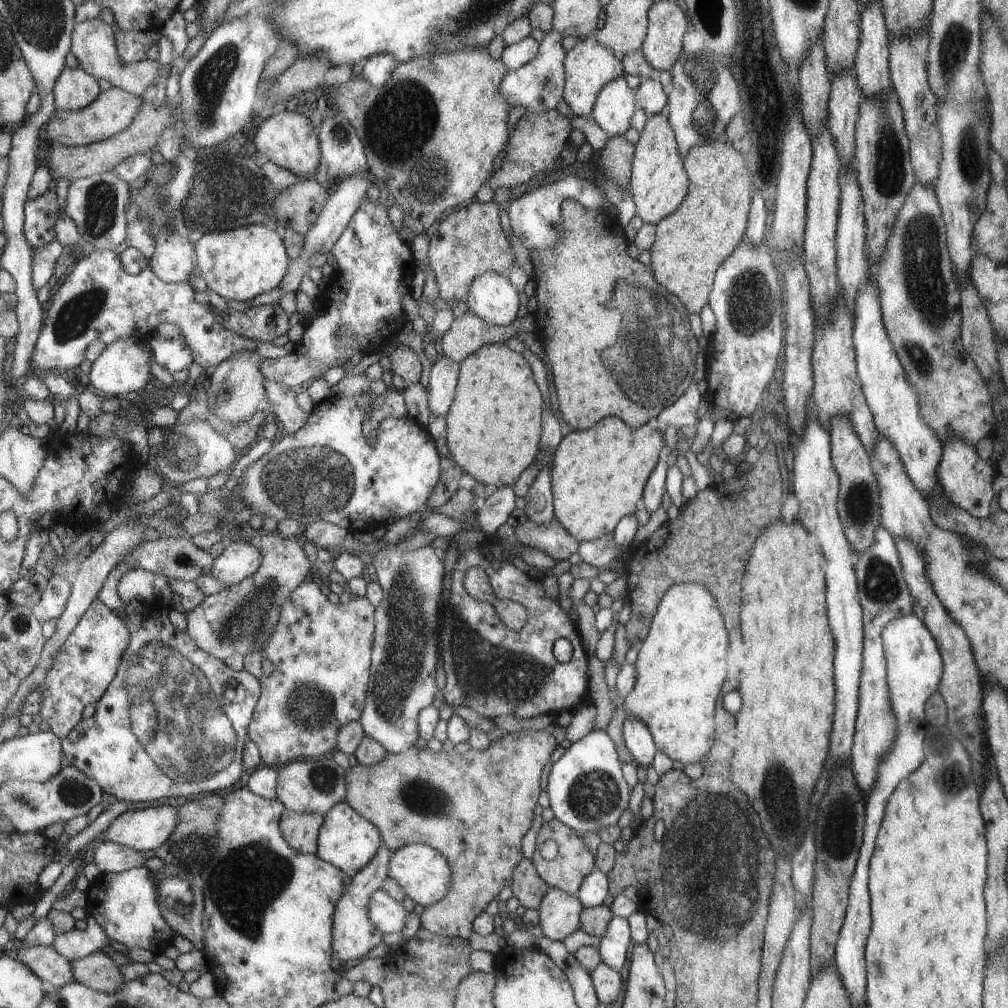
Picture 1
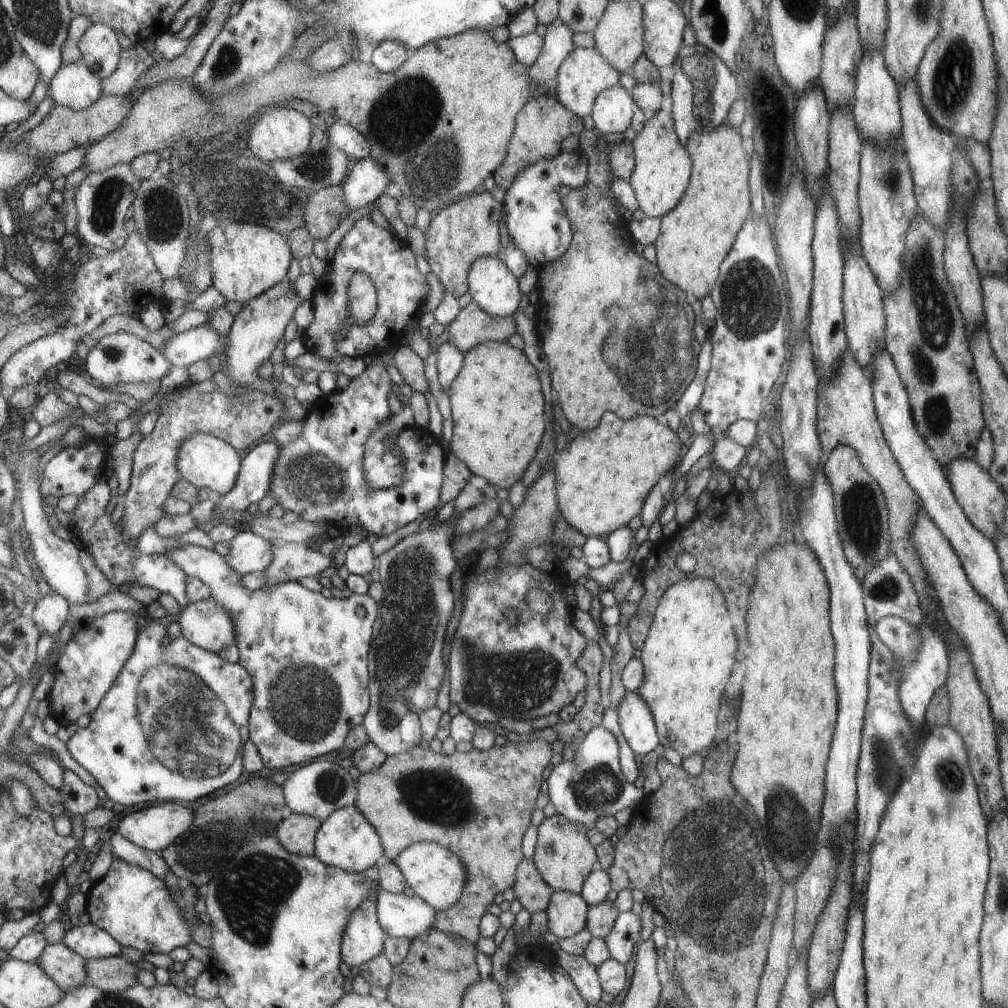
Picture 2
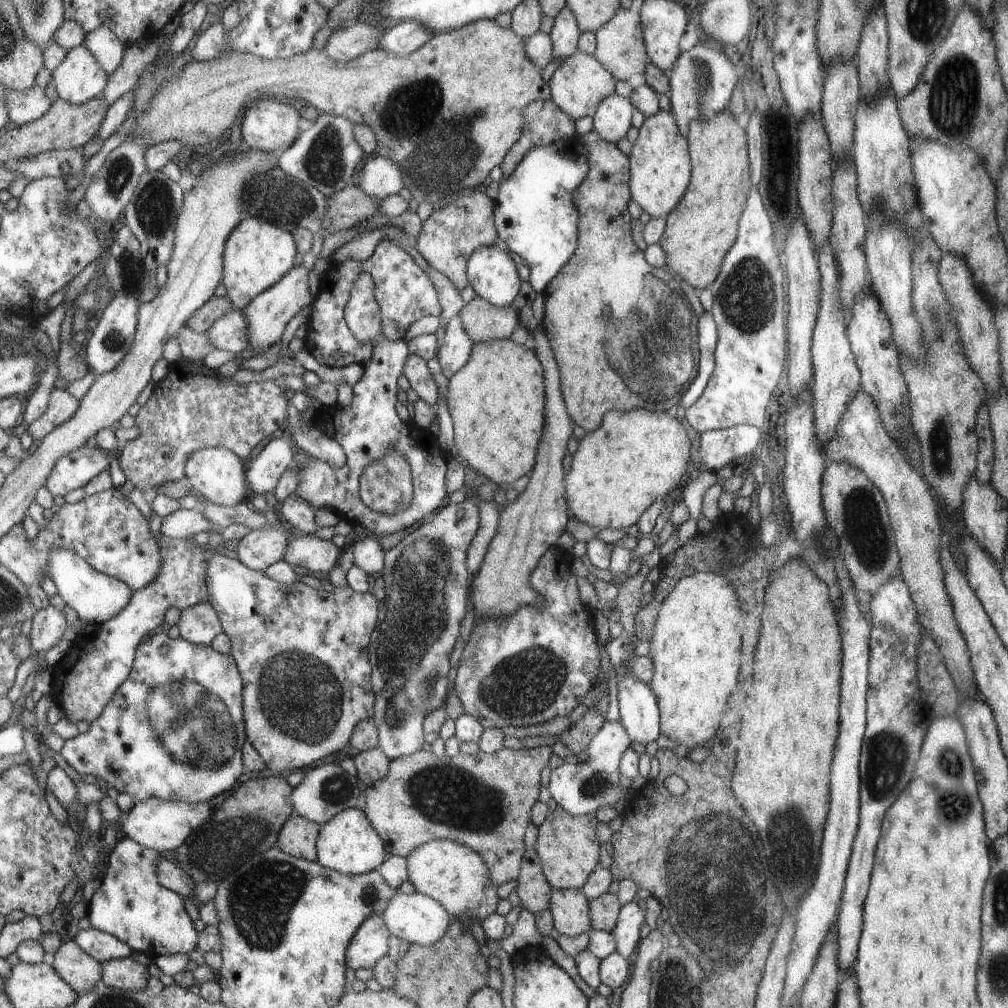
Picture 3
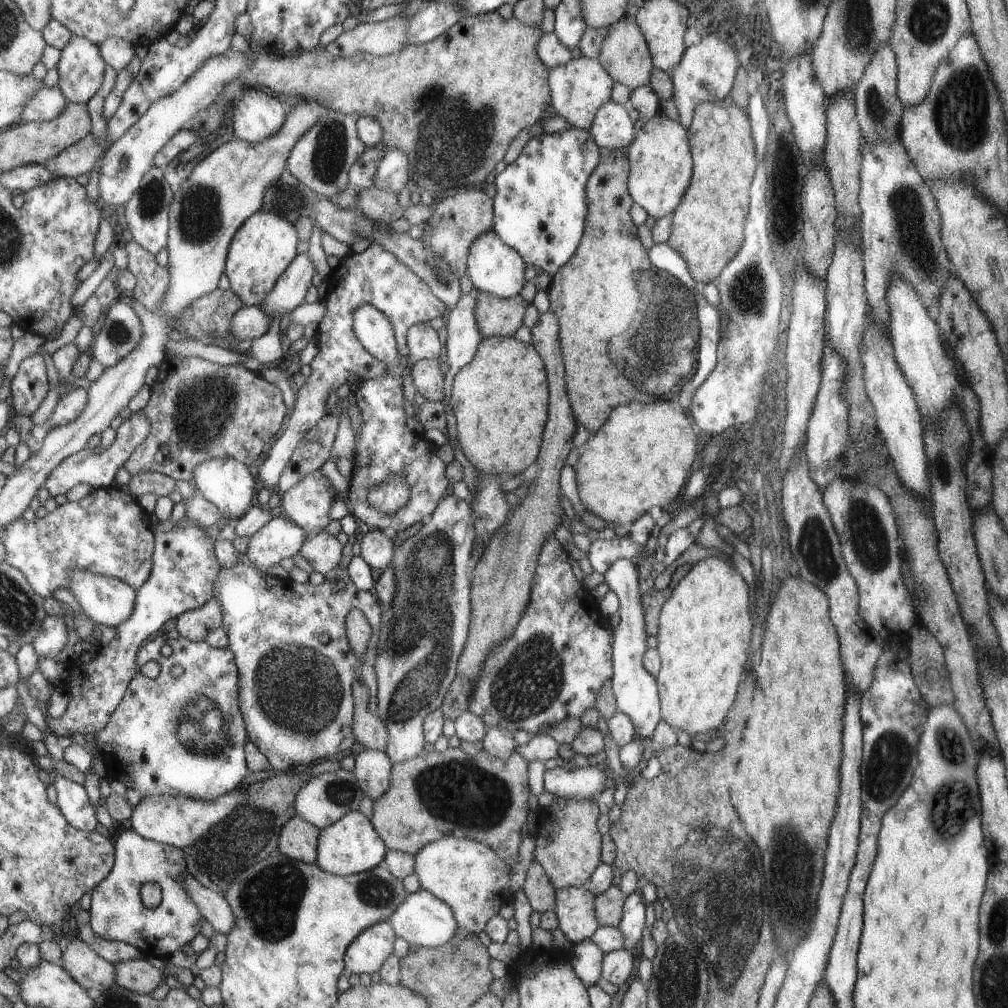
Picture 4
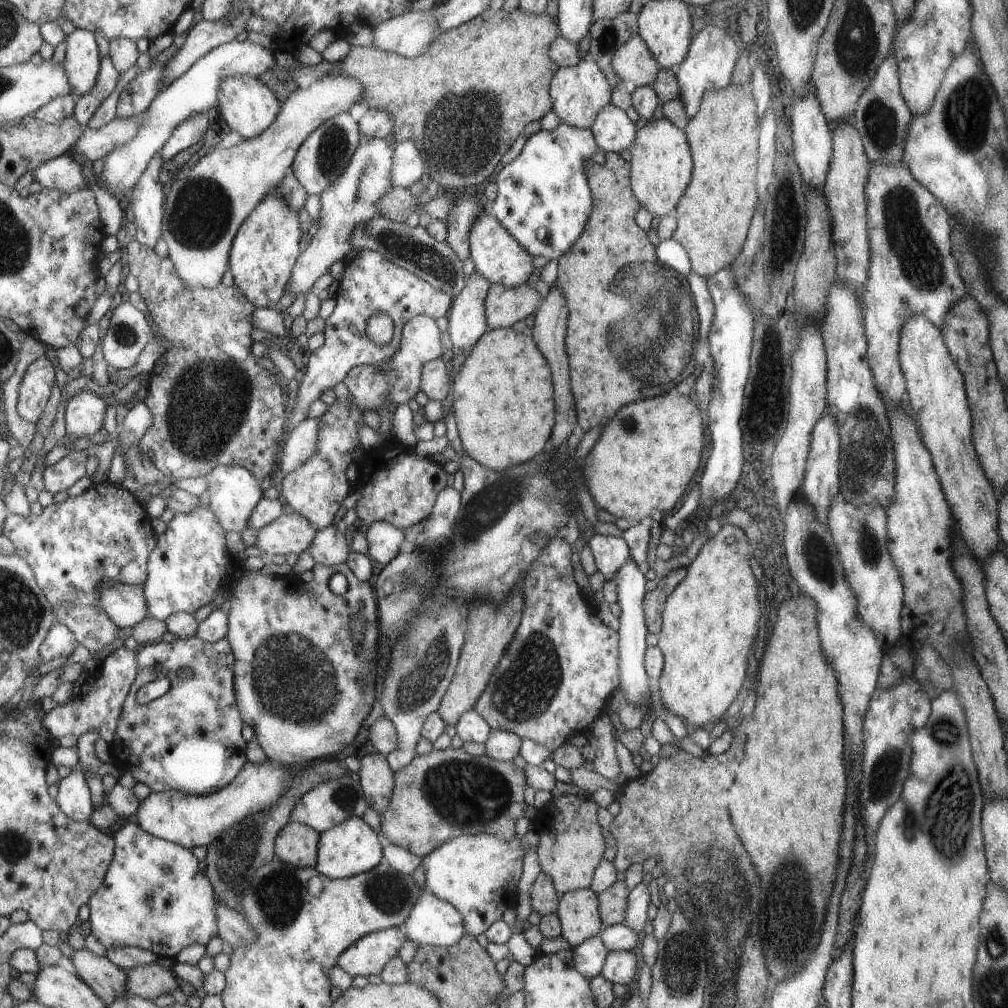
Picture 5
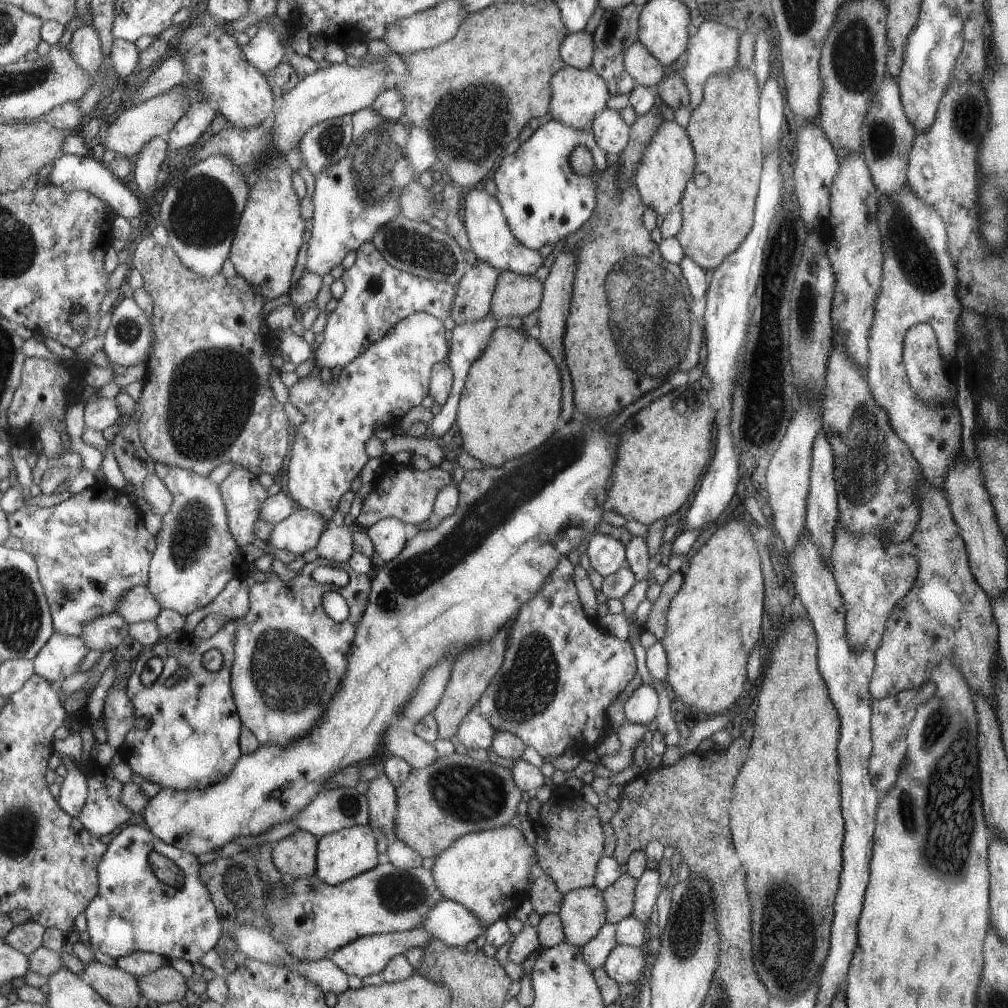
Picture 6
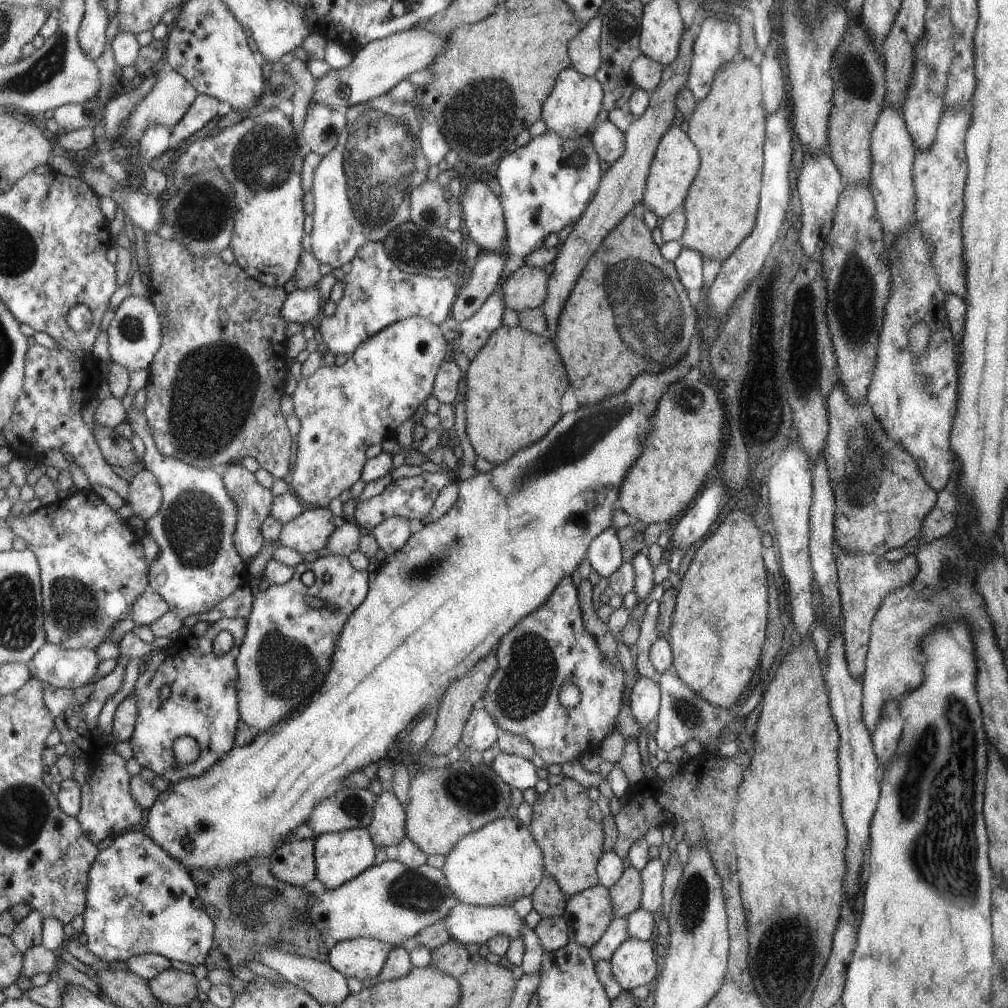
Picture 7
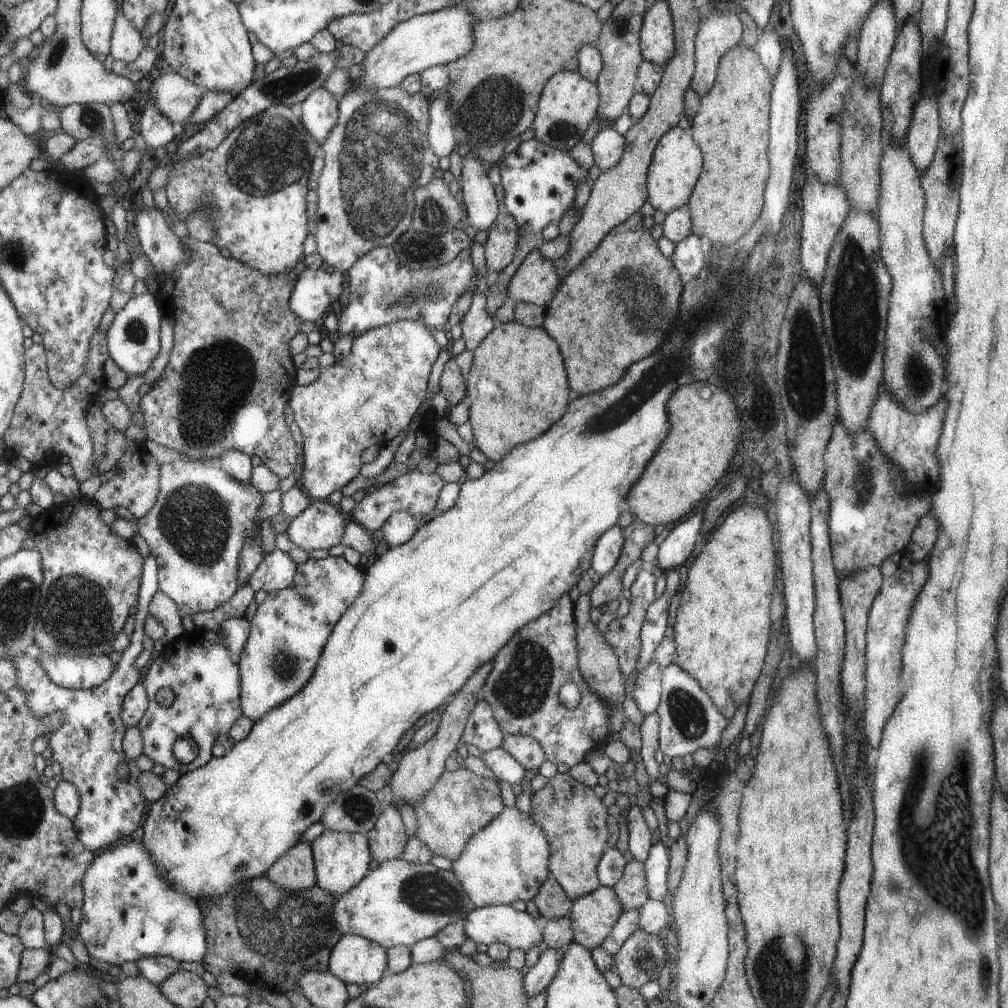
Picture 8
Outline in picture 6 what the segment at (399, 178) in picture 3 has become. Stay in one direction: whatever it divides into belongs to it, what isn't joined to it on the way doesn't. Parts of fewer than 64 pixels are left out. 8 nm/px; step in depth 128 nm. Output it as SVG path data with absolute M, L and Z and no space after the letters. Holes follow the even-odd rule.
M420 126L411 127L409 143L406 144L406 160L418 177L436 163L436 142L428 130Z

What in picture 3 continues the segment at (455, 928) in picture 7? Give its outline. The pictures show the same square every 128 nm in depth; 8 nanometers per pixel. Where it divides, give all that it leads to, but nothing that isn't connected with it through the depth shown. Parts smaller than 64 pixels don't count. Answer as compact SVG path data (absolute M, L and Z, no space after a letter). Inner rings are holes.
M398 890L381 915L385 918L391 934L409 942L410 945L419 944L420 946L430 946L444 939L454 921L443 904L418 891L406 894Z

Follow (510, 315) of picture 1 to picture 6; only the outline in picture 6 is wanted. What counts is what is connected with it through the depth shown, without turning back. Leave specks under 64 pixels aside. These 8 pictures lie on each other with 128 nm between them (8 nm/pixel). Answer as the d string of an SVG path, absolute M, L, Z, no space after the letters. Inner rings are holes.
M472 190L464 198L464 228L468 236L470 249L477 256L477 260L492 264L501 272L516 272L520 276L533 276L542 266L545 258L538 250L528 248L514 236L509 227L501 203L495 196L482 190Z

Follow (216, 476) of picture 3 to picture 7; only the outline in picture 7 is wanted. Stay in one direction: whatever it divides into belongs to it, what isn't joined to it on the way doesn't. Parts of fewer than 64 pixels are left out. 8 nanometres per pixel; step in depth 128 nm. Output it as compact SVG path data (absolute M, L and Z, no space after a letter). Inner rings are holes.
M226 464L224 474L225 486L238 506L238 522L234 531L237 551L242 555L242 560L246 560L249 563L250 558L254 558L262 550L262 546L264 546L260 526L268 518L270 510L273 510L272 491L264 490L264 487L258 484L256 474L250 472L241 464Z

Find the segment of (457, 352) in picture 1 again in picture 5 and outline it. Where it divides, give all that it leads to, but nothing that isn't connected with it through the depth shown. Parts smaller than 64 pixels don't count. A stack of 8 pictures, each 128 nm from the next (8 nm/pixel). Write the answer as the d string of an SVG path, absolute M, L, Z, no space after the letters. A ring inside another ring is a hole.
M528 283L516 288L492 284L486 303L488 329L510 328L515 322L524 320L536 310L540 298L536 288Z

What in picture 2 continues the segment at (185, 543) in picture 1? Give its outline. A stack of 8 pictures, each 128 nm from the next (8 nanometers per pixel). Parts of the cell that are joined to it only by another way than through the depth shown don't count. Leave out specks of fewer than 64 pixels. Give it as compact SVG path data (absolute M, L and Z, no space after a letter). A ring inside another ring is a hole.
M187 543L168 550L165 555L183 569L188 578L197 577L210 585L212 596L236 621L238 662L254 677L254 702L248 718L249 739L258 747L263 766L280 770L342 748L349 732L363 723L369 712L368 650L372 624L378 616L376 600L368 593L324 598L320 592L309 590L296 580L250 591L241 583L243 575L230 568L226 558L213 550Z

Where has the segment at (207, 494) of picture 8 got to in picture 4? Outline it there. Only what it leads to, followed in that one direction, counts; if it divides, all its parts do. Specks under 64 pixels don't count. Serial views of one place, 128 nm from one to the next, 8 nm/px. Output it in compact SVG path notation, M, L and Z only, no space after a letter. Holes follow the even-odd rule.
M190 519L190 524L182 524L176 526L168 532L158 532L157 534L157 550L153 552L153 566L152 574L145 582L144 586L137 588L136 591L136 606L134 612L130 614L130 620L124 622L122 626L117 627L117 636L107 646L101 646L101 651L98 656L89 663L83 663L76 659L70 663L70 670L72 676L70 682L65 686L65 689L70 695L69 707L64 716L53 718L48 716L46 718L49 730L54 731L58 736L72 737L75 734L93 734L98 736L100 732L106 730L106 726L112 722L114 713L121 707L124 702L126 694L130 690L130 683L136 674L139 672L137 666L137 654L141 650L140 644L146 642L146 638L150 634L154 634L170 618L177 618L186 611L193 611L197 608L202 608L206 603L210 602L212 598L212 586L217 584L220 575L220 564L216 560L214 554L214 540L210 540L204 532L202 526Z

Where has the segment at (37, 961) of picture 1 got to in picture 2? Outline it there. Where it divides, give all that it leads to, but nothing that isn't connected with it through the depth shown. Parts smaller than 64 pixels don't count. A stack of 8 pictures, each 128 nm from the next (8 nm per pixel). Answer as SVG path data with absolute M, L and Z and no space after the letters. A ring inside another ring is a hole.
M65 942L48 945L38 963L68 994L78 992L89 980L89 960Z

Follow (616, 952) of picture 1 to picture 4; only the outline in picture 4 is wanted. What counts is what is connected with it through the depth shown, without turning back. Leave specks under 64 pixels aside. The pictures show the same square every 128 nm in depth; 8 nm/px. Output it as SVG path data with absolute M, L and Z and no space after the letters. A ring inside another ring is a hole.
M636 890L625 898L624 916L618 926L624 936L624 949L631 950L642 938L646 907L641 890Z

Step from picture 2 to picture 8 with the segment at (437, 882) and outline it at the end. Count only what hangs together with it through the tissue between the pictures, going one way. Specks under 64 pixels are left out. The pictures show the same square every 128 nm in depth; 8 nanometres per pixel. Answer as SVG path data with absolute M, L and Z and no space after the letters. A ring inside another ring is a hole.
M518 808L505 810L477 832L460 858L453 862L452 871L461 881L475 907L512 904L516 900L526 903L533 900L546 879L550 877L549 860L552 852L546 832L529 813Z

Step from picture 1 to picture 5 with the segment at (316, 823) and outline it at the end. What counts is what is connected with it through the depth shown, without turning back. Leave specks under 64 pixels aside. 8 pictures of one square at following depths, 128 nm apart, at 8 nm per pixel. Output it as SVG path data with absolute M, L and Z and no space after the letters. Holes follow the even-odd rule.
M289 822L275 840L275 856L296 868L316 868L321 833L314 828Z

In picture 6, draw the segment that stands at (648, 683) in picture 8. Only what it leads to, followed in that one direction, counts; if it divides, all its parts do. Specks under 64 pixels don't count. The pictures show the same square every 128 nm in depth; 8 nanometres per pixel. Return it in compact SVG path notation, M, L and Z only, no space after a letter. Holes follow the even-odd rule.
M640 684L626 702L624 714L628 722L632 724L644 724L649 726L656 719L658 710L658 694L656 689L649 684Z

